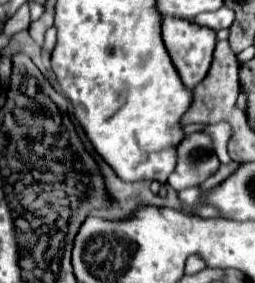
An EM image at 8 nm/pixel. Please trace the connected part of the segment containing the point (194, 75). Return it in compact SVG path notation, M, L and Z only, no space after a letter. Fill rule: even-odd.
M164 16L162 18L162 40L164 40L164 46L170 54L170 58L172 58L174 68L180 72L178 76L182 78L182 84L192 90L208 74L208 68L210 68L210 62L212 62L212 52L214 52L214 46L216 46L216 32L210 30L210 28L198 26L190 20Z

